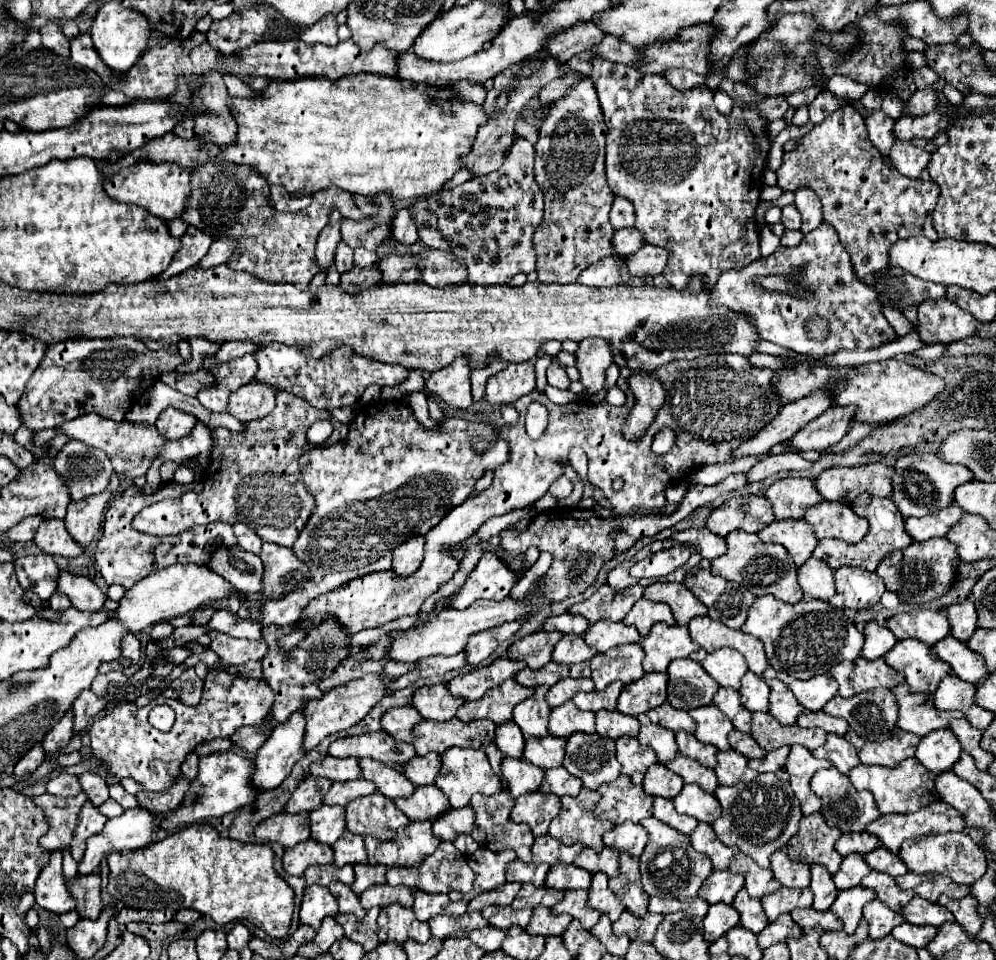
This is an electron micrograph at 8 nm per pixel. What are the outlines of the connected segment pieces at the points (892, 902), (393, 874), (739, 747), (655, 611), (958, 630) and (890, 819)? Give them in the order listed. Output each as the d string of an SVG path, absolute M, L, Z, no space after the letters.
M872 871L870 875L866 875L860 885L864 889L876 891L876 897L896 913L900 913L906 907L906 903L910 903L914 897L912 891L900 891L896 881L888 875L882 875L880 871Z
M440 843L438 849L428 855L418 867L388 867L386 871L388 885L404 885L408 889L418 889L426 893L450 893L450 891L464 891L468 893L472 889L472 883L476 875L472 875L466 857L452 845L452 843Z
M736 729L732 731L732 735L728 735L728 741L734 751L738 751L740 755L746 755L748 759L762 759L766 753L748 733L742 733Z
M640 599L634 603L634 607L628 611L628 615L624 617L624 625L634 625L638 629L638 633L642 637L646 637L652 629L652 625L656 623L668 623L668 625L676 625L674 615L670 611L670 607L666 603L650 603L648 599Z
M962 601L956 605L950 605L946 609L948 613L948 621L952 627L952 637L956 637L958 641L968 641L974 631L978 629L978 615L976 615L976 607L972 601Z
M934 801L916 813L882 815L866 827L866 831L876 835L882 847L886 847L890 853L898 853L906 839L920 839L962 829L964 819L944 801Z

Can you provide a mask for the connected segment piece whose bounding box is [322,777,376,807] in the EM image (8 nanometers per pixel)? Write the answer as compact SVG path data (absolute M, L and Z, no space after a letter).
M364 777L356 779L356 781L344 781L344 783L334 783L330 787L330 791L324 795L322 803L326 805L348 805L350 801L354 801L356 797L364 797L364 795L372 795L376 793L376 785L368 783Z

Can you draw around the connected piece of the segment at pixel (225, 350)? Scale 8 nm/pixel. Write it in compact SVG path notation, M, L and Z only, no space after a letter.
M224 343L224 347L214 355L216 363L226 363L230 361L232 357L240 357L240 355L246 355L246 353L254 353L256 347L254 343Z

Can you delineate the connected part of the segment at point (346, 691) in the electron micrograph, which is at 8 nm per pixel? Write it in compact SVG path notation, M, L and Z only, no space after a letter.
M364 675L360 679L354 679L342 687L336 687L328 693L324 693L324 697L320 701L308 701L304 707L304 717L306 717L306 735L304 735L304 749L310 751L314 749L324 737L338 733L338 731L346 731L350 727L354 727L356 723L360 723L378 703L380 699L392 695L394 691L390 689L390 683L394 683L396 679L386 677L386 675Z

